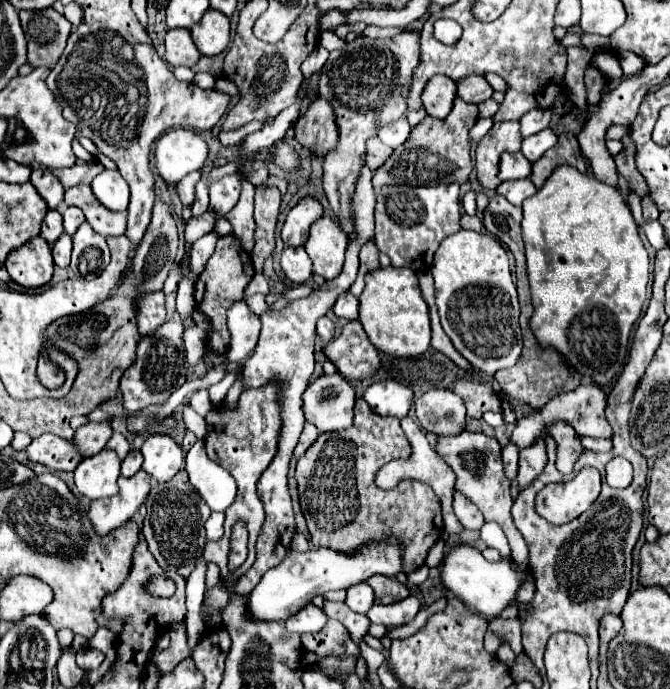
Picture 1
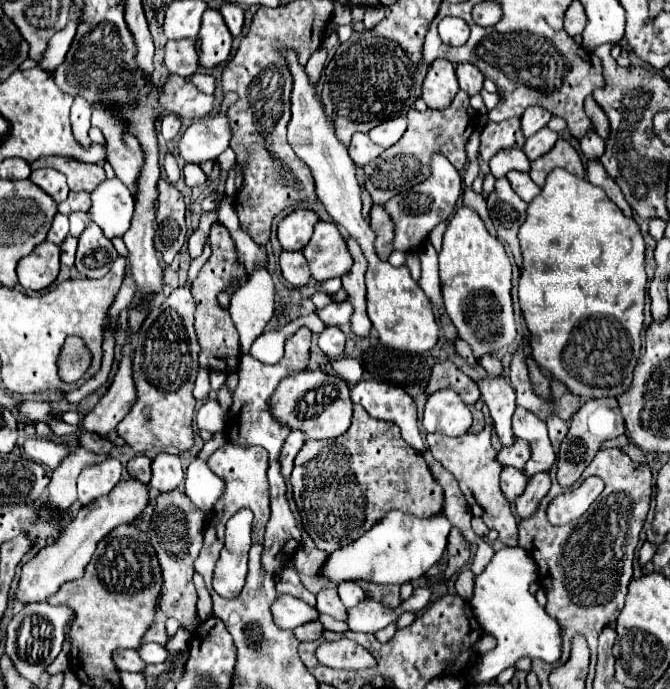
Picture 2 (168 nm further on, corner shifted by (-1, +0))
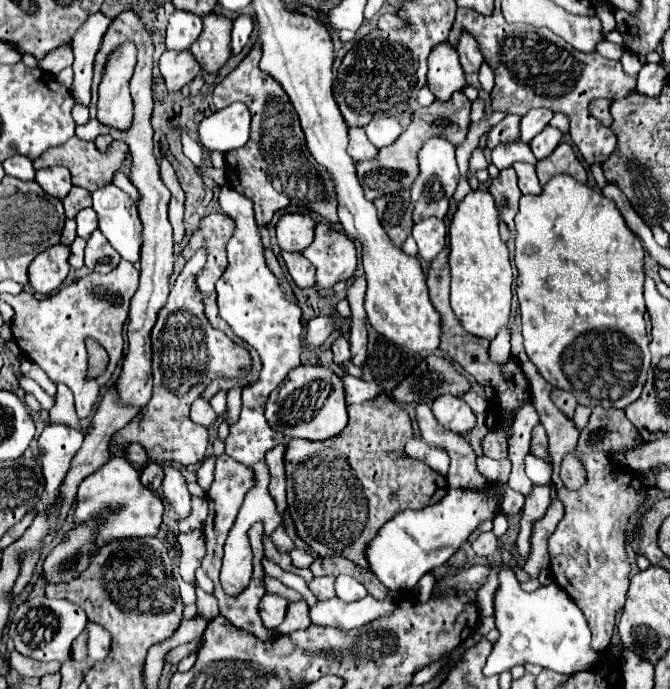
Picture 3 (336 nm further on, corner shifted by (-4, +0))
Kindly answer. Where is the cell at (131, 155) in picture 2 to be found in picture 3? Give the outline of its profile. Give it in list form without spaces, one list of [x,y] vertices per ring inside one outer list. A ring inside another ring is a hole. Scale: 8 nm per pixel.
[[[125,9],[121,15],[117,15],[111,23],[111,27],[107,29],[105,37],[103,37],[103,45],[96,54],[94,60],[94,74],[92,81],[91,119],[87,125],[81,125],[75,129],[75,135],[84,141],[94,140],[99,135],[111,135],[117,141],[127,143],[129,147],[129,157],[131,157],[131,173],[129,179],[131,183],[137,187],[139,191],[139,203],[137,203],[137,211],[143,223],[143,245],[141,245],[141,277],[139,277],[139,287],[135,291],[135,295],[131,297],[131,309],[129,309],[129,323],[127,323],[127,339],[129,339],[129,349],[123,357],[123,365],[121,365],[121,375],[119,379],[113,383],[117,395],[117,401],[121,405],[129,405],[129,407],[143,407],[149,399],[151,399],[151,327],[155,325],[157,313],[159,309],[167,303],[167,295],[169,295],[169,279],[173,275],[173,231],[171,231],[171,223],[167,219],[167,203],[169,203],[169,189],[163,185],[163,181],[159,179],[159,163],[153,155],[153,127],[151,127],[151,111],[153,111],[153,95],[151,95],[151,87],[153,87],[153,51],[155,45],[151,41],[149,31],[145,29],[145,23],[141,21],[141,17],[133,11],[133,9]],[[125,41],[133,41],[137,47],[137,65],[135,65],[135,73],[131,77],[129,89],[131,89],[131,97],[133,97],[133,123],[129,129],[113,129],[107,127],[97,119],[97,99],[98,87],[102,78],[102,71],[107,61],[107,57],[111,57],[111,53],[121,47]]]

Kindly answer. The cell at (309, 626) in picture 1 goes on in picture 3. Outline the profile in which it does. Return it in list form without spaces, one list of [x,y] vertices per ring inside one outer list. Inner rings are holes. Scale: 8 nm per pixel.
[[[267,593],[263,597],[263,603],[259,605],[259,613],[261,613],[261,619],[263,619],[265,627],[277,629],[283,623],[285,615],[287,615],[287,607],[289,607],[287,599]]]

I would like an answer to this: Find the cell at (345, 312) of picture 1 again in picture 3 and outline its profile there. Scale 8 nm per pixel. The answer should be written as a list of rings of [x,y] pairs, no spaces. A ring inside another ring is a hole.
[[[319,315],[311,319],[307,325],[307,337],[305,337],[307,349],[317,349],[333,333],[335,325],[337,325],[335,315]]]

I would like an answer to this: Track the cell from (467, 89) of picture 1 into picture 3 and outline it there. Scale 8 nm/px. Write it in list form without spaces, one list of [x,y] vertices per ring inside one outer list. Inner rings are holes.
[[[463,35],[463,39],[459,41],[459,47],[457,47],[457,53],[459,53],[459,61],[461,61],[461,67],[465,73],[477,73],[481,63],[483,63],[483,55],[475,43],[475,39],[471,39],[471,35]]]

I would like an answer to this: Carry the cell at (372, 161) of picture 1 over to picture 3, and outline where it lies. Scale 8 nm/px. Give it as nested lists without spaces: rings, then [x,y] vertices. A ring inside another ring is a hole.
[[[349,129],[349,155],[359,163],[365,159],[375,159],[379,149],[369,143],[365,129]]]

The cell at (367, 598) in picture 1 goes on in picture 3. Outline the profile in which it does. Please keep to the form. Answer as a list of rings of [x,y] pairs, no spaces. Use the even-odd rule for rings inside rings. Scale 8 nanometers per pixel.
[[[339,575],[337,577],[335,591],[337,591],[337,597],[343,599],[343,601],[357,601],[357,599],[363,599],[367,595],[365,587],[349,575]]]

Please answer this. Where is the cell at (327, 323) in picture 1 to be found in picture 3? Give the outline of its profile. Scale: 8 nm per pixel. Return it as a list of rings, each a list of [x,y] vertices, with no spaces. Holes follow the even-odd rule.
[[[337,337],[331,345],[331,351],[333,351],[333,361],[335,363],[343,363],[349,359],[349,341],[345,337]]]

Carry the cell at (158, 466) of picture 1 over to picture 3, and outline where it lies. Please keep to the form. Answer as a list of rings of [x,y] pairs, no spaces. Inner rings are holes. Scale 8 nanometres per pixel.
[[[165,465],[163,467],[163,497],[175,507],[175,511],[179,513],[179,517],[187,517],[191,513],[191,495],[187,491],[187,483],[185,477],[181,475],[181,471],[175,465]]]

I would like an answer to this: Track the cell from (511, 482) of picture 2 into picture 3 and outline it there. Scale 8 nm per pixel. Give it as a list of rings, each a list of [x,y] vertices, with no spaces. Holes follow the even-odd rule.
[[[503,485],[503,503],[501,503],[501,509],[505,515],[515,515],[523,509],[523,501],[525,497],[517,491],[513,491],[509,485]]]

